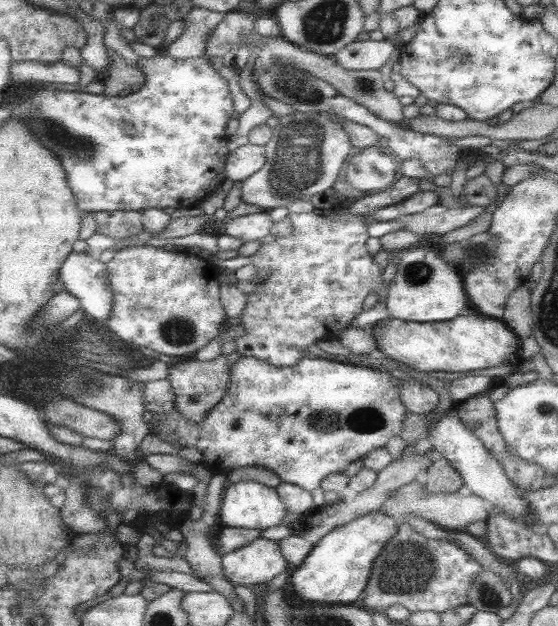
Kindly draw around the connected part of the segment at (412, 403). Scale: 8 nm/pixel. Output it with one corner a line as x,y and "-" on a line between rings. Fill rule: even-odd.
400,381
398,397
408,413
428,414
436,408
439,396
427,385

